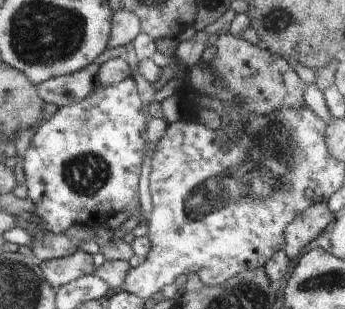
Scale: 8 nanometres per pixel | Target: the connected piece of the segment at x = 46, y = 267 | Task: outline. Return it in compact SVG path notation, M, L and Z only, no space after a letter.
M78 248L72 255L62 259L40 261L44 277L54 290L77 280L83 275L93 275L96 269L94 256Z

